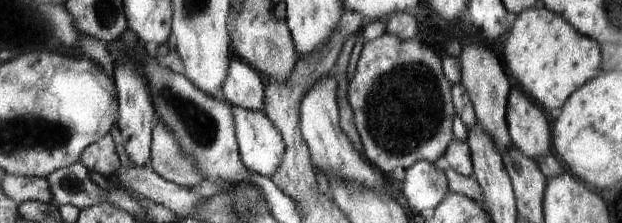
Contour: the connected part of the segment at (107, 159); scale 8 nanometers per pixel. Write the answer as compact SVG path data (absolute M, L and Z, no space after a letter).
M106 134L103 138L90 144L83 151L80 162L88 172L96 172L108 178L110 162L118 162L118 152L111 134Z

